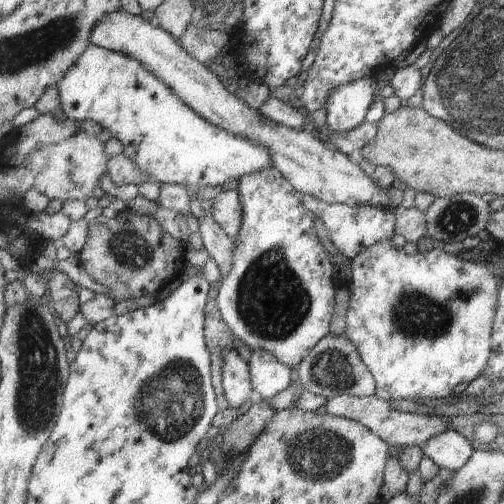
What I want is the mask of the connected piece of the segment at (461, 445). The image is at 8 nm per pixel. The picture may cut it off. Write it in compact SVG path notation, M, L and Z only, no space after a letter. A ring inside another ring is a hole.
M449 429L426 440L421 449L439 468L455 471L468 462L475 448L465 436Z

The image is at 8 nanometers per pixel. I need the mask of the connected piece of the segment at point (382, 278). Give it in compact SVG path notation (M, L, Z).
M388 238L362 250L349 267L350 298L343 335L354 344L362 362L372 373L376 395L389 402L404 398L447 400L456 386L470 384L482 376L492 352L492 322L498 304L497 289L502 282L486 264L468 262L440 249L419 251L410 256L394 247L392 239Z

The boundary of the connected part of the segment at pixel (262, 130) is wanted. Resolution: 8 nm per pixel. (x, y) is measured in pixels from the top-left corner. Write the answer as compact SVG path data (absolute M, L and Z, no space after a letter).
M122 9L100 20L93 32L91 44L134 56L152 72L156 72L166 84L170 84L180 98L186 100L204 120L227 129L234 136L251 140L252 144L260 144L268 152L272 166L301 194L314 196L322 200L324 205L338 203L380 206L384 209L388 207L388 190L376 188L372 177L366 176L356 163L350 161L349 155L332 148L326 141L313 137L307 130L294 130L273 121L266 124L258 110L238 98L236 93L229 90L208 67L192 57L181 41L161 25L153 26L150 20L144 20L141 15L136 16Z

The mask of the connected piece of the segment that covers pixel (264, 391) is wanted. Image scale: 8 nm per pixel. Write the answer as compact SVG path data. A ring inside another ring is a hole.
M256 350L247 362L251 385L259 399L268 399L286 390L292 382L292 372L280 364L270 352Z

